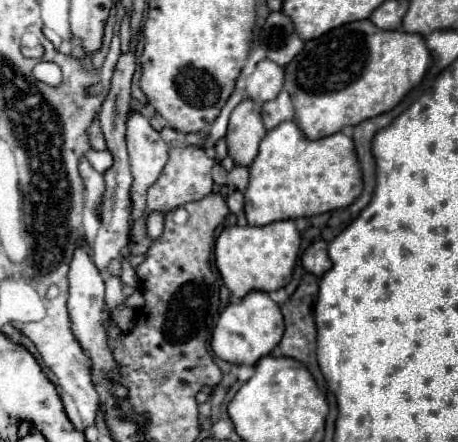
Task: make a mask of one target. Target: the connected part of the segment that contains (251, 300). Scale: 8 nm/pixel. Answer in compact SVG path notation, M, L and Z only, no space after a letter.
M252 291L240 303L230 303L214 331L212 331L212 351L216 357L234 363L234 365L256 365L264 355L270 355L272 349L280 343L284 335L284 317L280 307L268 297L268 293Z

